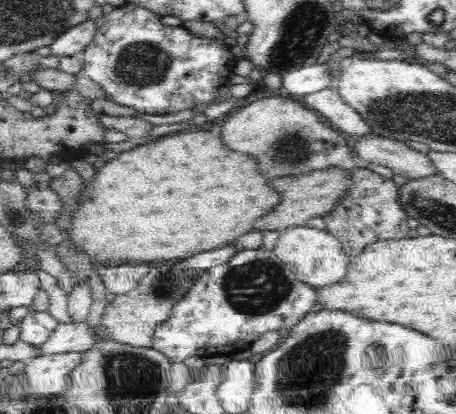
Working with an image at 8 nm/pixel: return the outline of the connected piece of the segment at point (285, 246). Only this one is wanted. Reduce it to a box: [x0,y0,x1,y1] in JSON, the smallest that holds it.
[273,226,348,289]

